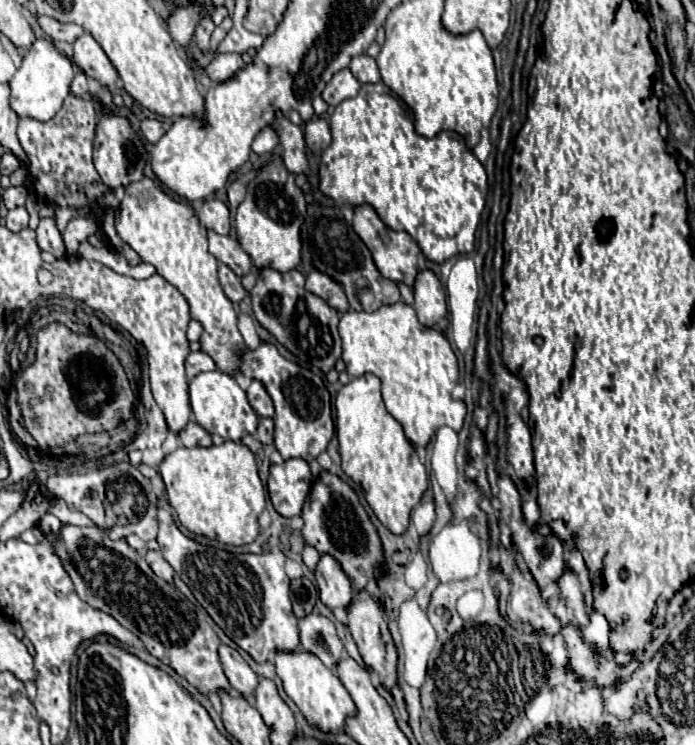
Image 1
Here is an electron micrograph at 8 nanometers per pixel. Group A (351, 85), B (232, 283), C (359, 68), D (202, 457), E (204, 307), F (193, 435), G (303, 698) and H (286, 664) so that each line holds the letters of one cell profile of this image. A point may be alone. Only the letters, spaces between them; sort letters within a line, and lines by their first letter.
A
B
C
D
E
F
G H

